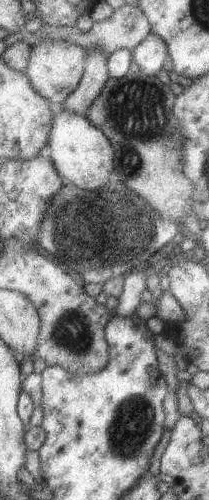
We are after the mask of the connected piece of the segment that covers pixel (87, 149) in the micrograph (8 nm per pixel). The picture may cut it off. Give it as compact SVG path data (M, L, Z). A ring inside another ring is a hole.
M55 107L55 126L50 146L52 161L67 181L85 189L101 189L109 185L111 173L115 171L115 147L112 140L85 115Z

